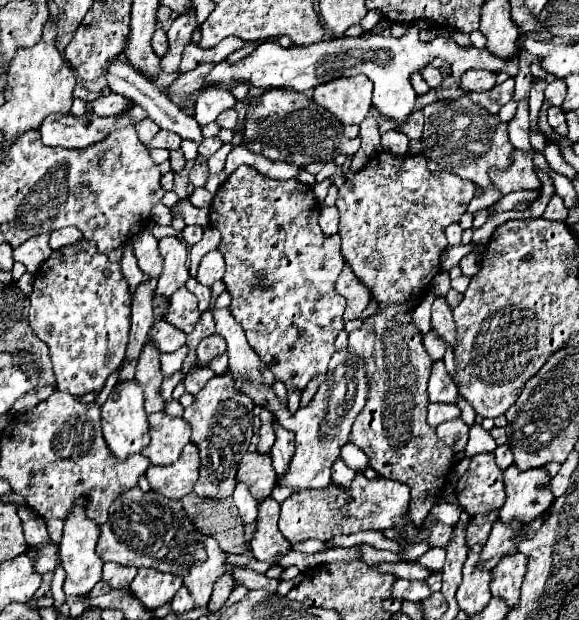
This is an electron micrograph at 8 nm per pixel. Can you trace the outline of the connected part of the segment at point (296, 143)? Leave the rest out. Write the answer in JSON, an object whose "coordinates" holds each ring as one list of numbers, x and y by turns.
{"coordinates":[[269,89,259,97,251,97,247,105,245,125,241,129,243,147,255,155,263,155,271,161,285,161,291,165,309,165,315,161,333,161,337,155,355,155,361,139,347,139,341,123,319,107,305,93,293,89]]}

